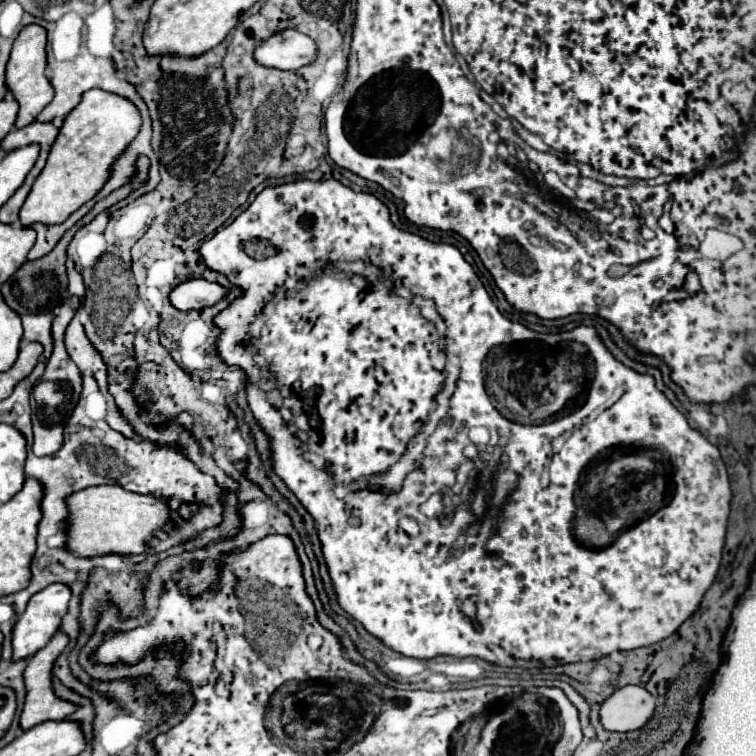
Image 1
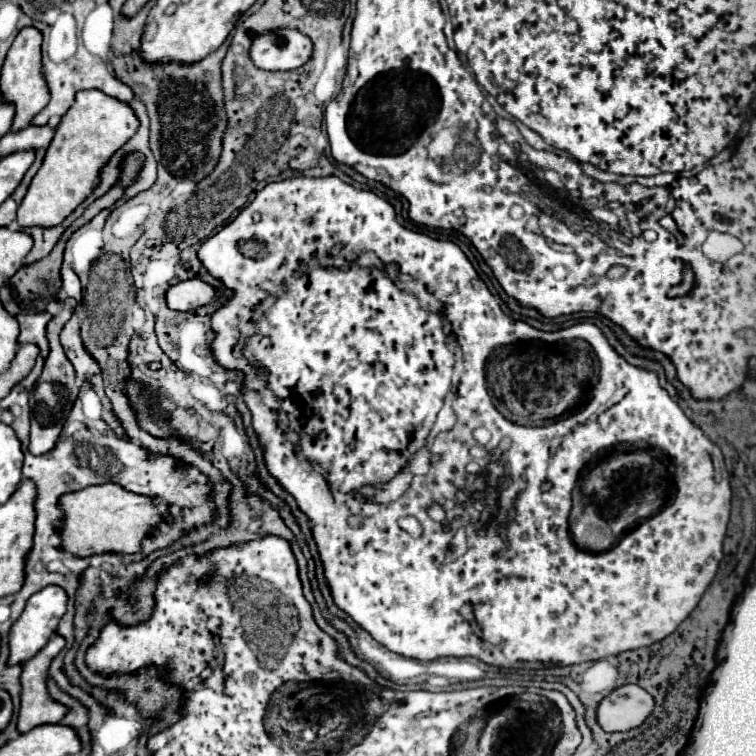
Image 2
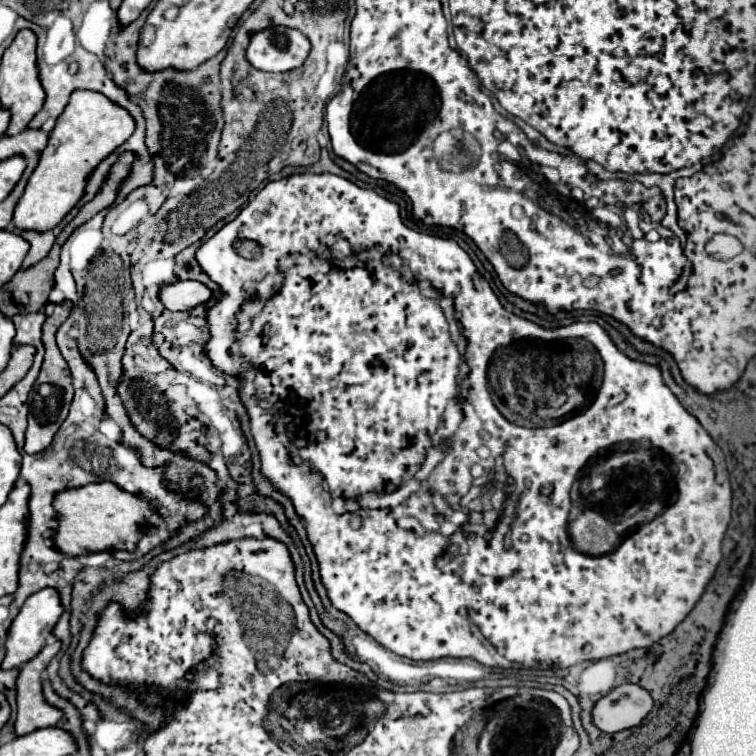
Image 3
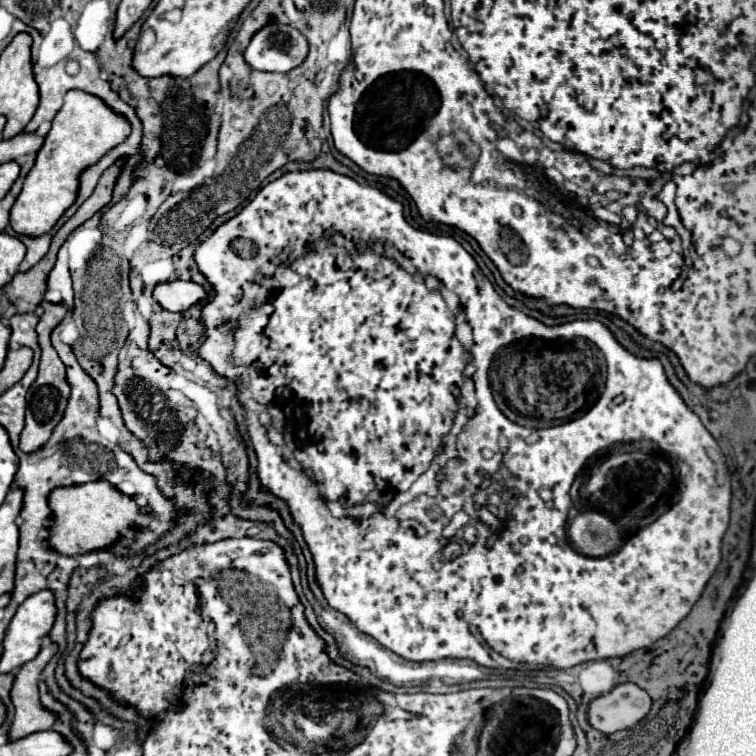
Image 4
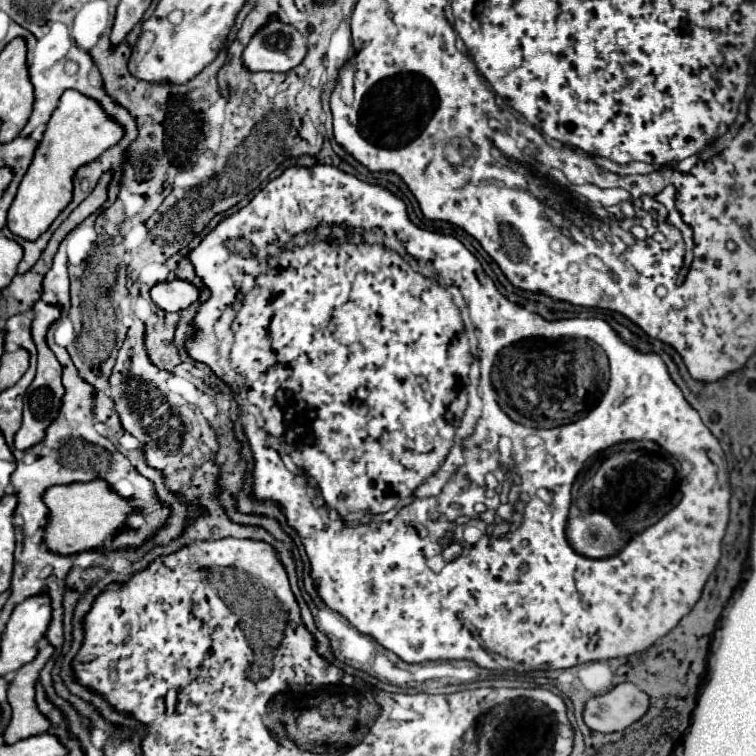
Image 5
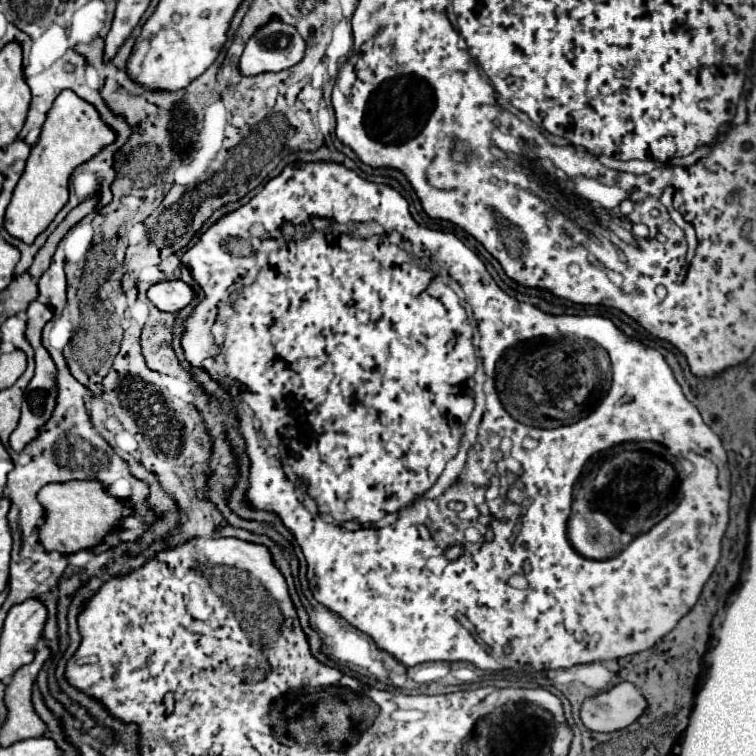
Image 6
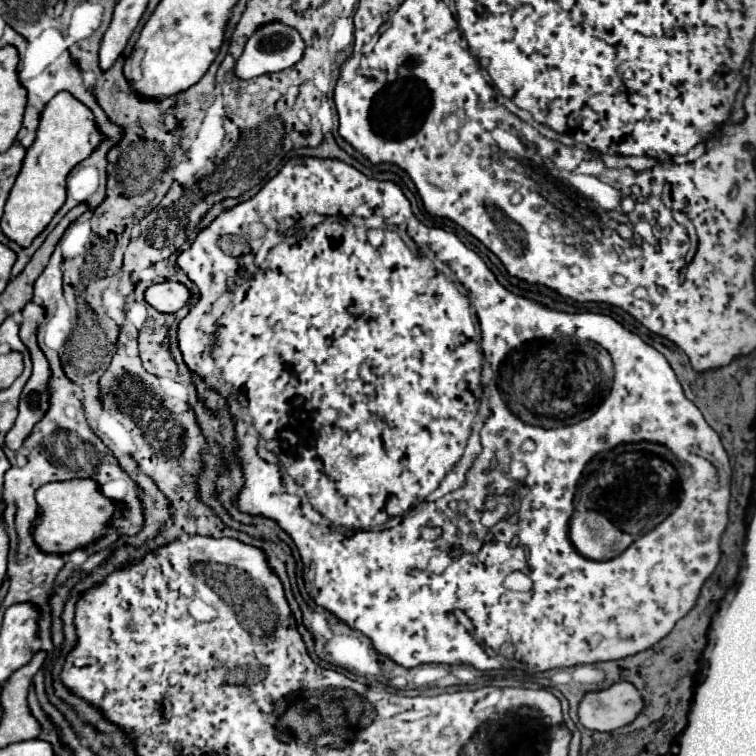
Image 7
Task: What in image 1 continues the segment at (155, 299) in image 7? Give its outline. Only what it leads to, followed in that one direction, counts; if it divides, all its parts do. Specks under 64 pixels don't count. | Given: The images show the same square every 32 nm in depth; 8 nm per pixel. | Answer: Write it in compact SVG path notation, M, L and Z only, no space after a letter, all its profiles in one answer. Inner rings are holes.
M186 280L170 292L170 304L178 310L198 310L216 304L226 296L226 288L208 280Z

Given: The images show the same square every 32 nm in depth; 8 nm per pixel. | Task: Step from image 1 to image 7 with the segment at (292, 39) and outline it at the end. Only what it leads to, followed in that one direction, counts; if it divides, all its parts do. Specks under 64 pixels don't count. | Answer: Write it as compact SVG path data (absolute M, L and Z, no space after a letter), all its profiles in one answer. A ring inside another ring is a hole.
M270 22L270 24L260 26L248 38L242 56L234 64L234 74L240 80L250 80L250 78L258 78L268 72L280 72L284 68L294 66L302 58L302 52L304 52L304 40L300 38L300 34L294 28L280 24L280 22Z

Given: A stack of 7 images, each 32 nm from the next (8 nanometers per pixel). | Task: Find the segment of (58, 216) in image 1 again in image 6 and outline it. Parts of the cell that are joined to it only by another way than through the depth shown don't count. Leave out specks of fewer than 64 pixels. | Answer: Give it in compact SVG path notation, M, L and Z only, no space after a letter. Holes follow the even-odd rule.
M70 90L60 92L52 102L52 108L46 112L40 138L32 146L26 168L12 192L4 216L6 232L24 244L32 244L34 238L48 228L54 216L68 202L68 180L72 170L114 142L114 138L116 134L102 122L98 112L88 102Z

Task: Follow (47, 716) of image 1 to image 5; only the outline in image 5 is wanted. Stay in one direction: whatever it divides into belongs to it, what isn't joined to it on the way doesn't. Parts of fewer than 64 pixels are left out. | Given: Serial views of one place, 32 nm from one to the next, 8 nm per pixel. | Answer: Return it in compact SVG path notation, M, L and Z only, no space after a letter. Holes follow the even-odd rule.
M42 638L36 658L14 674L14 680L8 686L8 704L12 708L12 718L2 732L4 744L14 744L18 740L48 732L50 722L38 712L34 702L34 684L52 652L54 648L48 644L48 640Z

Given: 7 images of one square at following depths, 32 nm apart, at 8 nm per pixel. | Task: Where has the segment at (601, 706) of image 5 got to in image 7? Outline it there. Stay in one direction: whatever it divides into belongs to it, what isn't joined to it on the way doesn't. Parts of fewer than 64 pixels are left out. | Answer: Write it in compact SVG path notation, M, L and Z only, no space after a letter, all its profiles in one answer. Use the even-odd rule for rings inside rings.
M616 682L610 688L586 692L578 706L578 720L588 730L612 732L630 724L644 702L630 682Z

